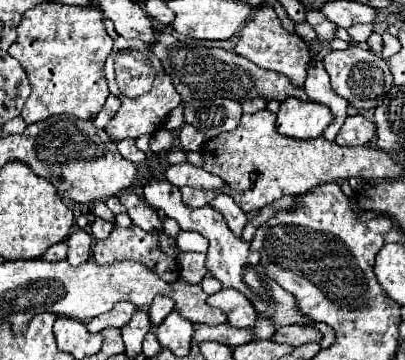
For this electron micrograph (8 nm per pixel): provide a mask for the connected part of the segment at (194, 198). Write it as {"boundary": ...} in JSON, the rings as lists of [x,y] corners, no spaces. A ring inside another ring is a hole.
{"boundary":[[[182,188],[182,200],[190,208],[202,208],[214,198],[214,190],[200,190],[200,188]]]}

